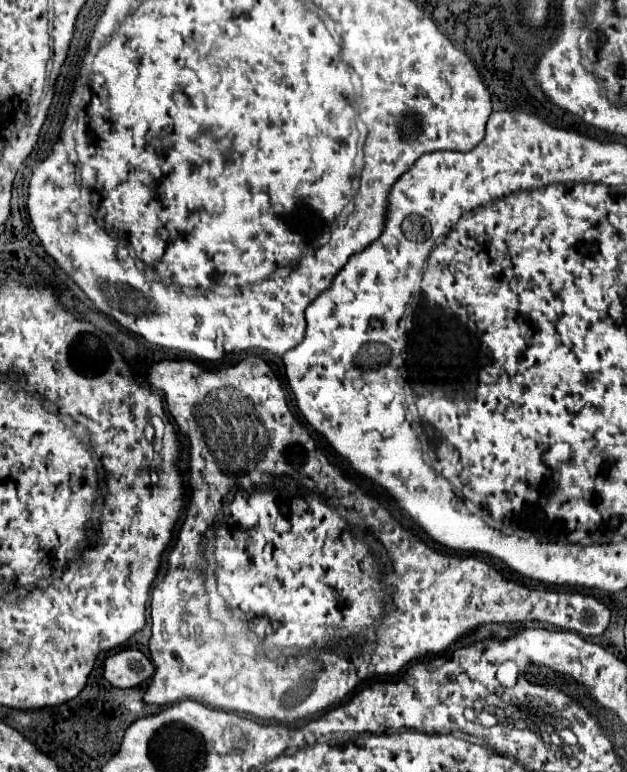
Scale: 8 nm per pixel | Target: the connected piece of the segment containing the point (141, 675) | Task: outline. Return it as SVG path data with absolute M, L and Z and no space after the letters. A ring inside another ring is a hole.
M133 648L109 654L103 664L103 676L117 688L133 688L153 674L153 664L149 658Z

